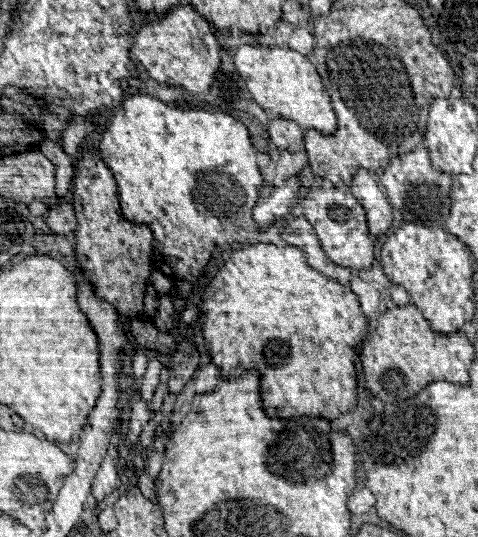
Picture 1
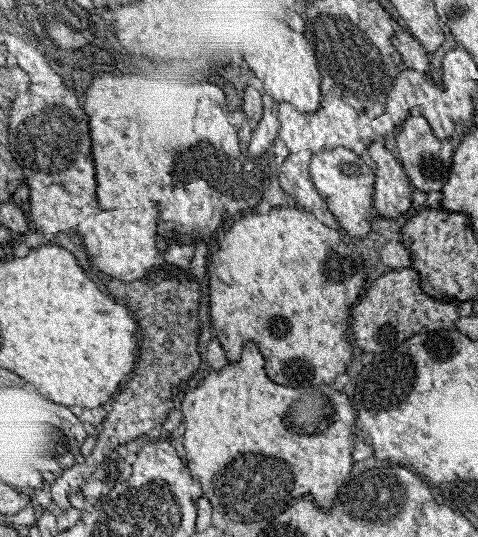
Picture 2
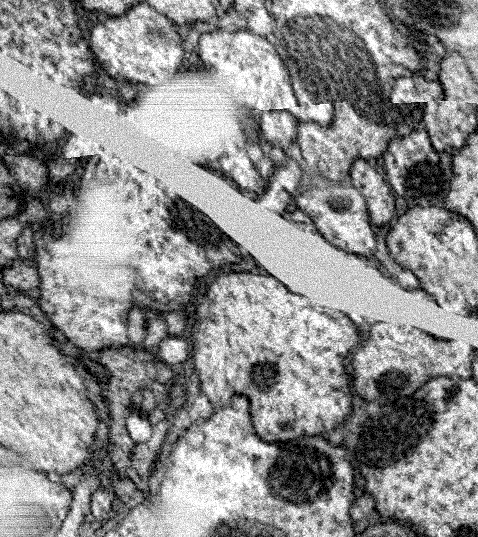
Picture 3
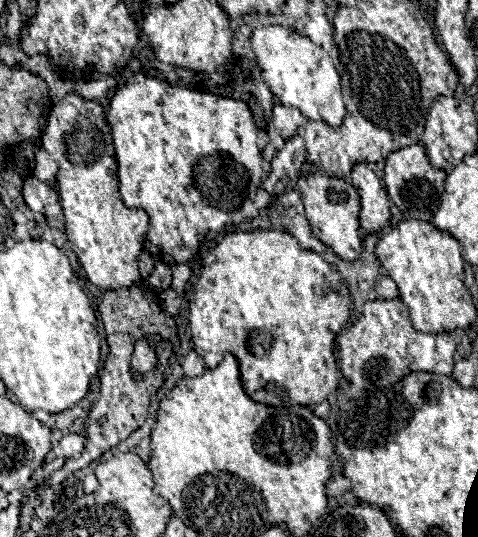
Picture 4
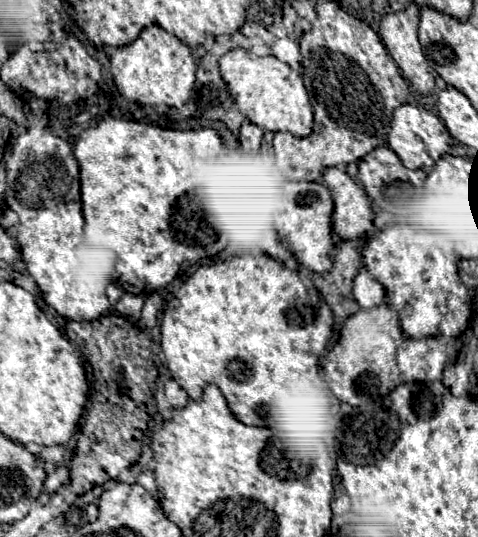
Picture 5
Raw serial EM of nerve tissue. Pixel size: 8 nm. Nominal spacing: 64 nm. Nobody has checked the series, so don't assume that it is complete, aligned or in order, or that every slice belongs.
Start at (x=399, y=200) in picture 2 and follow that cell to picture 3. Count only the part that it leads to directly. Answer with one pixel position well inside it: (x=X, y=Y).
(x=381, y=202)

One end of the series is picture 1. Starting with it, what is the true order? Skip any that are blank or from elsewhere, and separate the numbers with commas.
1, 3, 4, 5, 2

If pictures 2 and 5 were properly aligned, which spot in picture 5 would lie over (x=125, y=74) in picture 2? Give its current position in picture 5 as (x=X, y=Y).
(x=120, y=122)

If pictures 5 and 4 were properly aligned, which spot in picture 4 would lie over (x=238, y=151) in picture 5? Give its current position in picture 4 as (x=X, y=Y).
(x=267, y=131)

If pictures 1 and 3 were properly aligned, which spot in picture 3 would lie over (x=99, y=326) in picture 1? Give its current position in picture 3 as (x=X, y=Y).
(x=82, y=367)

